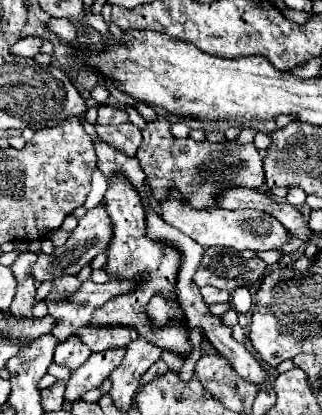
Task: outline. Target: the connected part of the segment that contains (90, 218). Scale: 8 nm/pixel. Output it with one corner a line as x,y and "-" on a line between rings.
99,204
99,206
91,208
91,210
79,220
79,226
71,232
71,238
69,238
63,246
55,248
55,252
53,252
51,256
39,252
39,258
37,258
37,262
35,262
33,268
31,268
31,276
33,276
35,280
39,280
39,282
55,280
55,278
65,276
65,274
75,276
75,274
77,274
83,266
87,266
97,254
101,254
101,252
107,250
107,246
109,246
109,242
111,242
111,234
113,234
111,218
109,218
109,214
105,212
105,206

